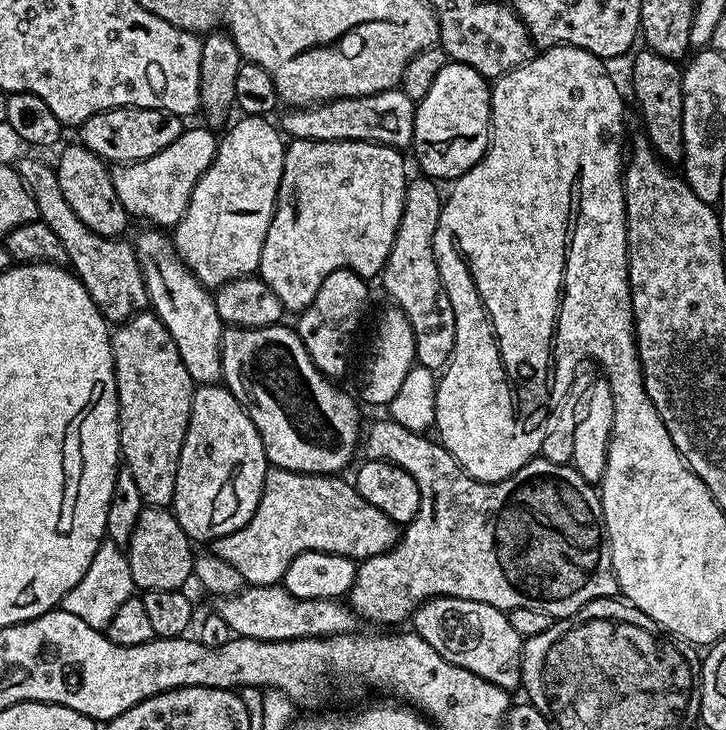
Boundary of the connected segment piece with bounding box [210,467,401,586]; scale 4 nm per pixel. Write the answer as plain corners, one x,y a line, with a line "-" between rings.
269,467
266,478
264,479
264,489
260,495
258,506
254,510
254,514
250,518
250,522
246,522
246,526
242,526
242,530
238,530
235,534
226,534
222,538
211,541
211,555
222,558
226,562
230,562
230,566
235,566
242,574
245,585
253,584
280,584
284,579
286,570
290,566
290,562
294,562
294,558
298,558
298,554
303,552
329,552
330,554
342,554
346,558
354,561
362,561
366,558
374,558
378,554
382,554
386,550
390,550
396,541
400,539
401,529
386,514
382,514
382,510
378,510
378,506
370,506
370,502
366,502
366,498
362,498
362,494
358,494
355,483
348,484
339,475
319,476
318,474
302,474
301,472
291,472
290,470
282,470
281,468

